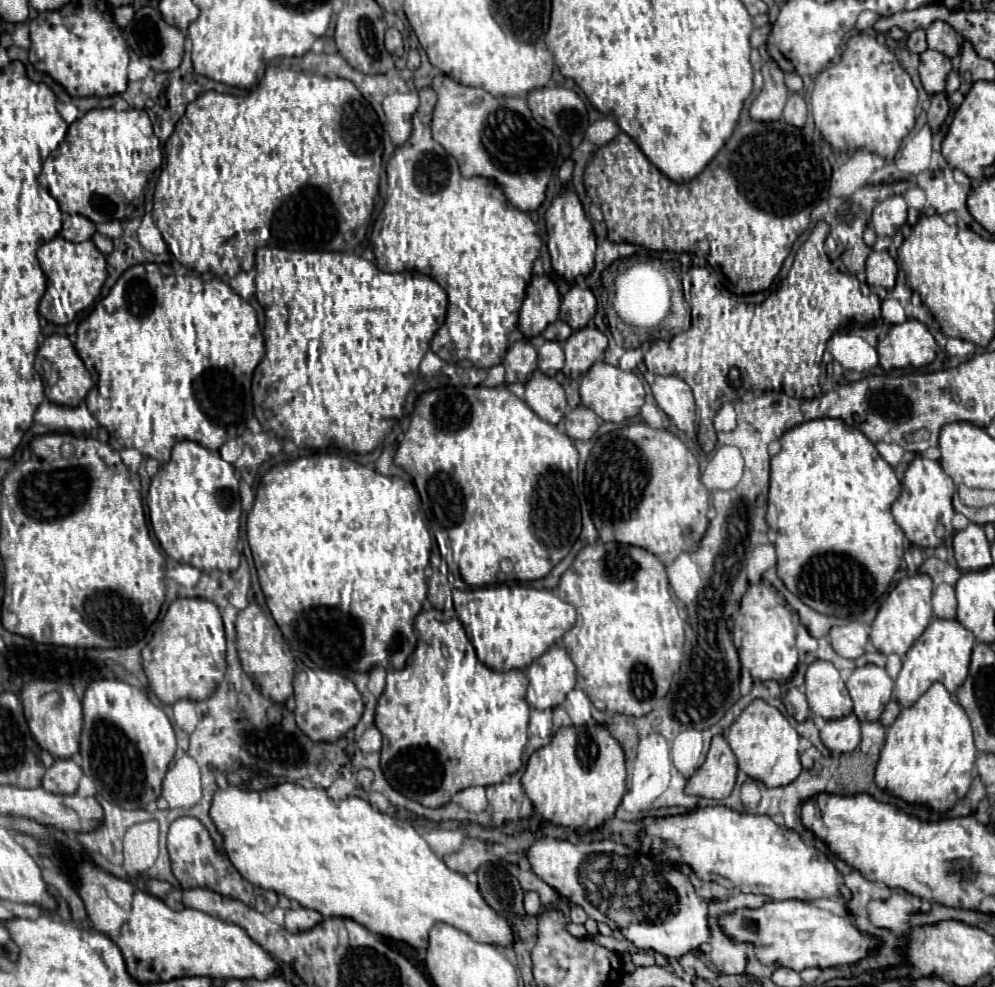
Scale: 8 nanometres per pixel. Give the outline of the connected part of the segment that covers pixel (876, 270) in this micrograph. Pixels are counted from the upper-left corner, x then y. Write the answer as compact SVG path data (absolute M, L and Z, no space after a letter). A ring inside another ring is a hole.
M872 251L866 261L866 281L874 287L892 289L896 283L896 261L890 257L888 251Z

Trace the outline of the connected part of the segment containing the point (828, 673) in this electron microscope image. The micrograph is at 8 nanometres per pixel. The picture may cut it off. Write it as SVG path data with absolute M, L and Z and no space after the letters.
M814 661L806 669L806 697L814 715L824 719L838 719L852 713L852 699L848 689L830 661Z

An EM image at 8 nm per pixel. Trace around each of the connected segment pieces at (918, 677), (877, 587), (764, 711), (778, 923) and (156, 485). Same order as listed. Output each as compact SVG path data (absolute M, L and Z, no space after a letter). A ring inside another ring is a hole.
M934 617L930 625L926 627L926 631L920 635L920 639L904 655L904 665L896 679L896 691L894 691L896 701L906 707L914 705L918 697L922 697L934 681L942 681L944 687L950 693L954 693L954 689L958 689L968 675L968 665L970 665L974 643L976 643L974 633L968 631L960 621Z
M814 419L814 421L800 423L780 437L780 445L782 445L780 453L770 459L770 495L768 495L768 513L766 513L766 521L768 521L770 529L774 529L778 534L776 543L774 543L776 553L778 553L778 577L782 579L782 583L786 585L786 589L790 593L800 597L802 603L806 603L808 607L812 607L818 613L834 615L840 619L850 619L854 615L860 615L876 599L880 599L886 593L888 583L892 581L894 573L900 567L906 537L890 513L892 501L900 495L900 481L898 481L894 469L880 457L876 447L866 439L866 435L854 427L848 427L842 419Z
M754 699L742 711L742 715L730 727L726 739L738 759L738 767L748 777L762 781L766 787L780 787L792 783L802 773L802 763L798 753L798 743L800 743L798 731L788 723L788 719L776 707L768 705L762 699Z
M768 901L758 909L736 909L732 913L722 913L718 923L730 939L752 943L760 963L788 967L794 971L802 971L806 967L824 969L854 965L876 947L876 939L860 933L846 917L832 915L830 911L816 909L802 901Z
M178 441L172 449L172 459L160 467L152 477L146 504L152 532L160 541L160 547L174 561L188 563L200 571L234 571L238 569L240 553L236 541L240 535L240 495L238 477L230 463L226 463L218 451L210 451L194 441Z

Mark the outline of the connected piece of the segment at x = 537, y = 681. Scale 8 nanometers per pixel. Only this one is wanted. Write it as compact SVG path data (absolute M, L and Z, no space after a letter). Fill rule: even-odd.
M554 645L528 667L528 681L538 697L536 709L552 709L574 689L576 667L566 649Z

